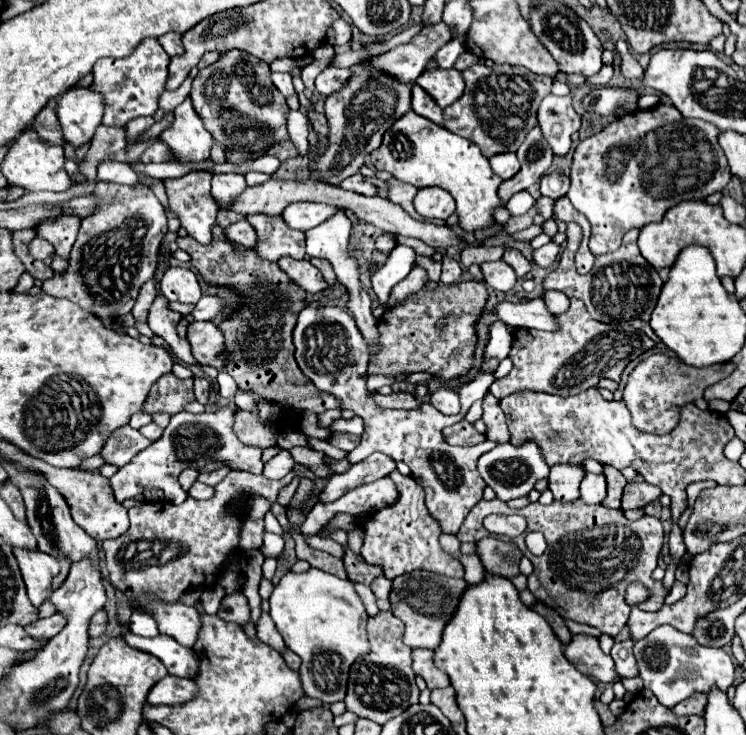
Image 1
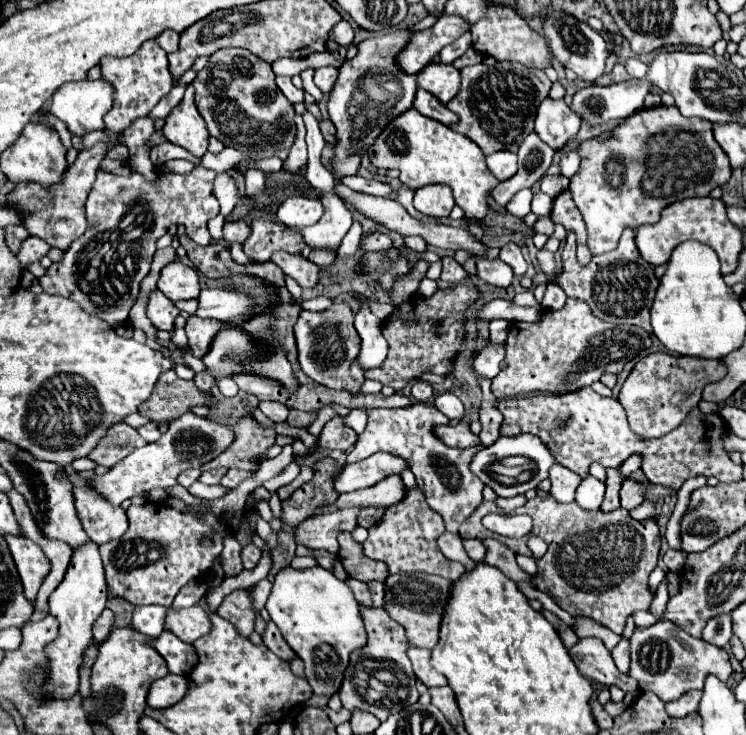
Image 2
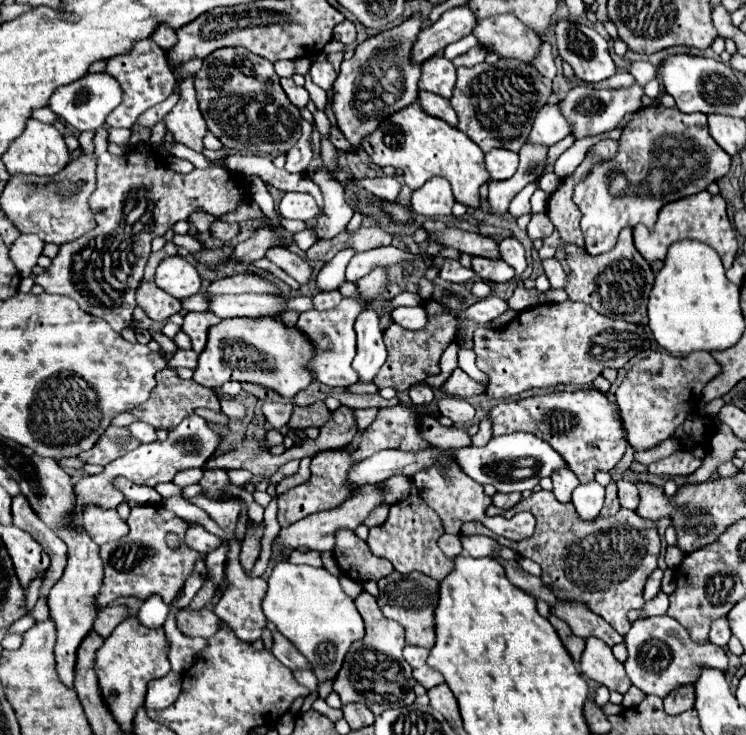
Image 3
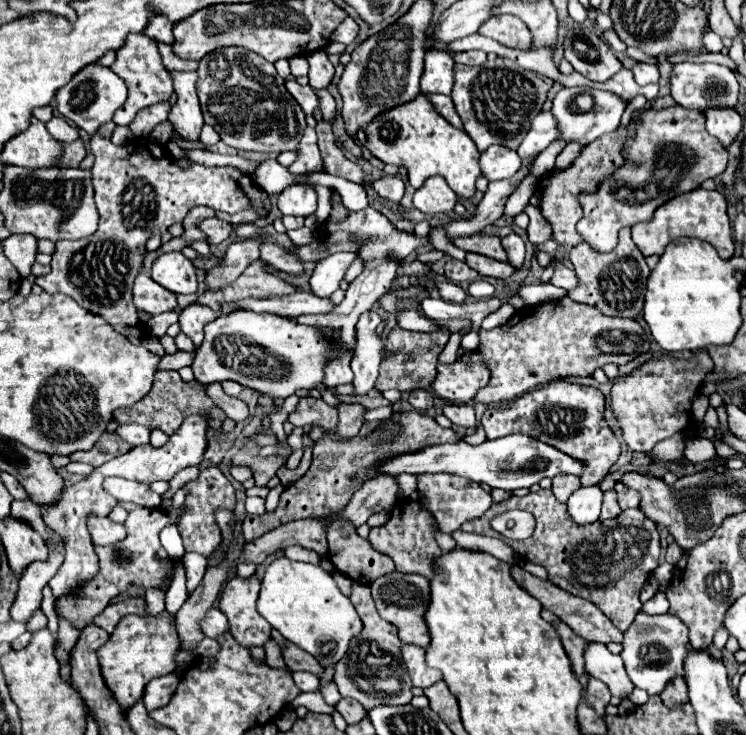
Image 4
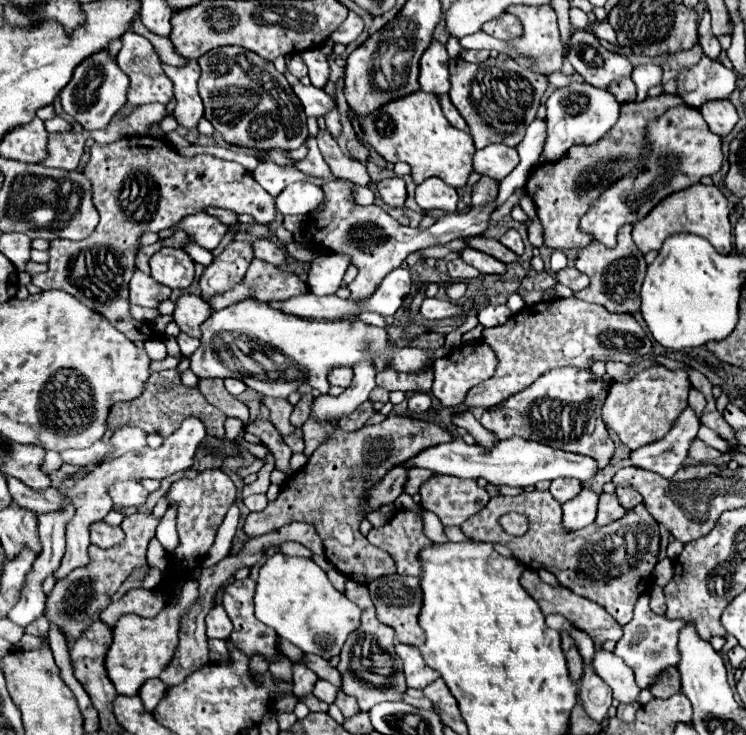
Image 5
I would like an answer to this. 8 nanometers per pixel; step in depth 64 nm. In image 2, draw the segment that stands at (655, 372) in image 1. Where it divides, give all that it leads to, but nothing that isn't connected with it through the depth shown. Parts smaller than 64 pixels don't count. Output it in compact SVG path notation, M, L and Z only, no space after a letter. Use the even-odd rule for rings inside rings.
M654 352L634 366L630 376L622 384L618 402L624 404L630 428L638 436L660 438L680 426L690 408L700 402L704 386L722 380L726 372L728 370L720 360L698 360L686 356L672 356L666 352Z

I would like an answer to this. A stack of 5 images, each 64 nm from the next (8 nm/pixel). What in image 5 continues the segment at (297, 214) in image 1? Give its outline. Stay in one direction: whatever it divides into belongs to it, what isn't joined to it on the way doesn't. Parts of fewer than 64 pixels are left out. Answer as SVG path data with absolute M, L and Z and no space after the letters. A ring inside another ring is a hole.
M294 182L276 196L276 208L282 214L310 214L318 208L322 190L308 182Z

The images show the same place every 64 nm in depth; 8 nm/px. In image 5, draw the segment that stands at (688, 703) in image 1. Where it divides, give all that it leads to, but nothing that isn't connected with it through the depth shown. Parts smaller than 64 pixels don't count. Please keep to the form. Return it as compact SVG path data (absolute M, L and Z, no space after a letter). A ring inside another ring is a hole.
M670 668L668 672L664 672L660 676L660 680L650 688L650 692L652 692L652 696L664 698L664 700L678 694L680 692L680 674L678 674L678 670Z

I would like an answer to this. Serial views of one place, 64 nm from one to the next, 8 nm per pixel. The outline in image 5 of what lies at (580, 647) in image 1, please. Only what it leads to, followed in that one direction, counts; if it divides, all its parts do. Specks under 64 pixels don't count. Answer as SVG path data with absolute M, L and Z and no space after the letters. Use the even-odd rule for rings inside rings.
M598 648L592 658L594 672L612 688L618 702L636 702L640 688L634 682L632 670L614 652Z

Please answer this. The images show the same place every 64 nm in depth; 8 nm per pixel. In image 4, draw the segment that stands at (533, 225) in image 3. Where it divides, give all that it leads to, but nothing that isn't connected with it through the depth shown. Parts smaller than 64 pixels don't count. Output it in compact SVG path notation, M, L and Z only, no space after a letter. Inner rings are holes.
M530 206L526 208L526 214L530 216L530 224L528 224L528 240L534 244L534 246L540 246L544 244L550 236L552 236L552 228L548 228L548 222L540 216L540 210Z

